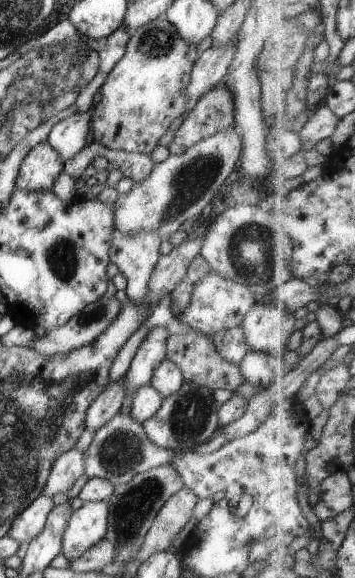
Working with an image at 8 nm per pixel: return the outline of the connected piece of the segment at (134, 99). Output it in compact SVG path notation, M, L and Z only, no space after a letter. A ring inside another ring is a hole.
M157 17L137 27L130 33L122 57L114 64L100 86L100 101L92 107L92 118L89 121L90 139L109 150L149 155L157 146L158 139L166 133L172 120L189 109L191 103L187 102L185 87L189 82L192 64L198 56L196 45L188 45L165 17Z

